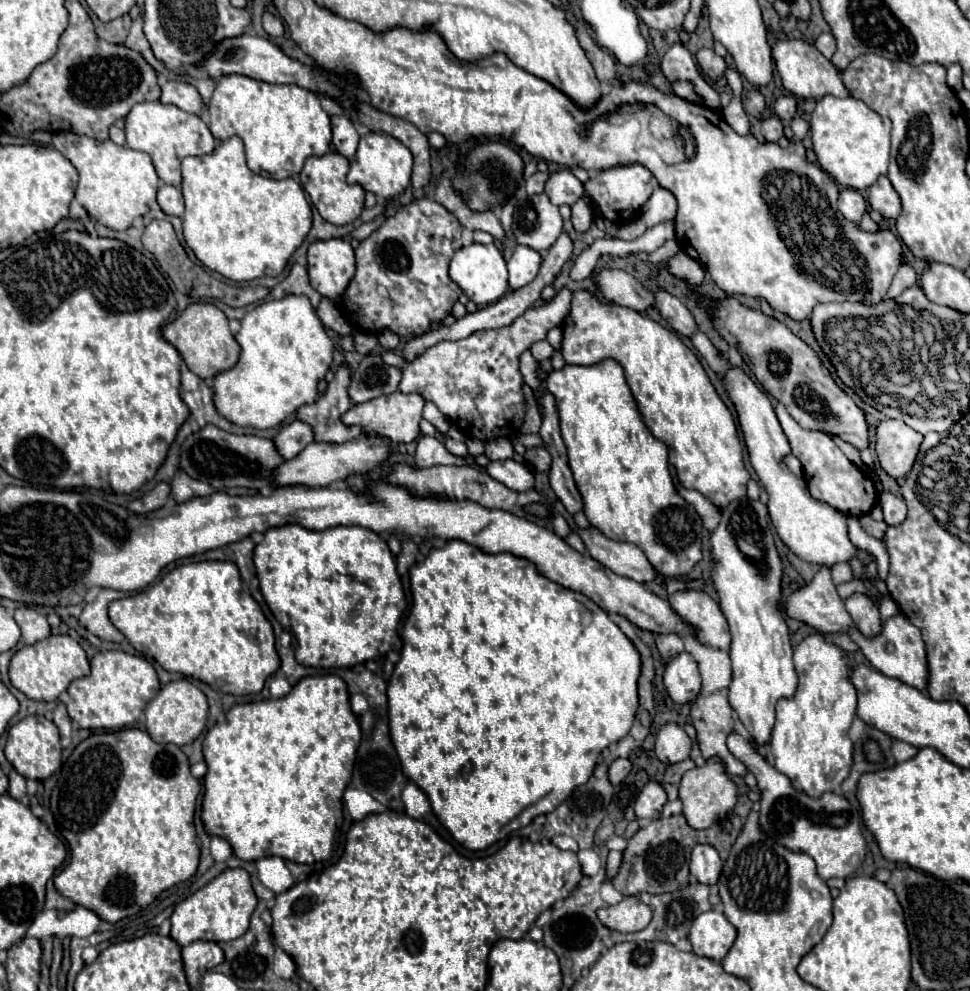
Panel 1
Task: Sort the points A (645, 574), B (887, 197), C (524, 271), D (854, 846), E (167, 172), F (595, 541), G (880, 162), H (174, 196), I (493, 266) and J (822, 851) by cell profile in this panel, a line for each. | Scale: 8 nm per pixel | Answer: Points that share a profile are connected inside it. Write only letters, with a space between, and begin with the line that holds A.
A F
B
C
D J
E
G
H
I

